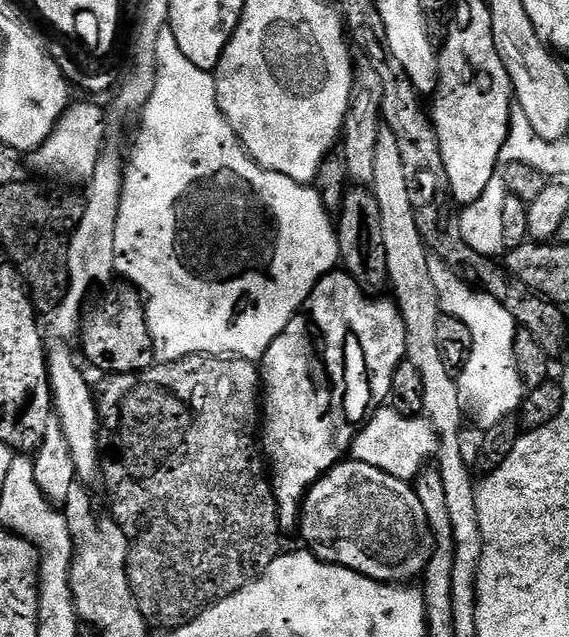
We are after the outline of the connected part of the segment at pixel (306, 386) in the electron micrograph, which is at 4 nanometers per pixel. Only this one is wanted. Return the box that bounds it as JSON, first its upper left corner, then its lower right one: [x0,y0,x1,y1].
[258,269,408,529]

